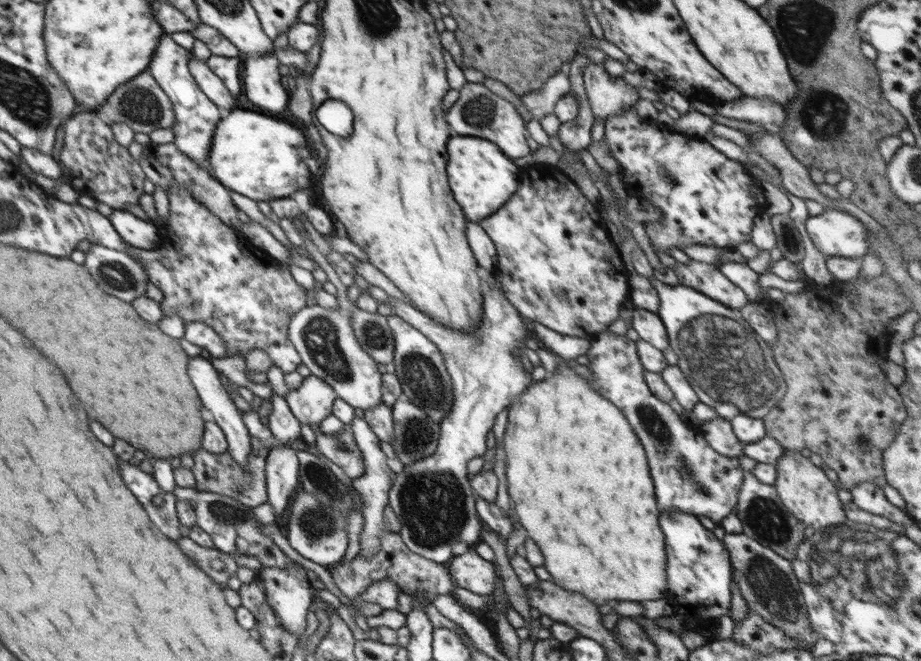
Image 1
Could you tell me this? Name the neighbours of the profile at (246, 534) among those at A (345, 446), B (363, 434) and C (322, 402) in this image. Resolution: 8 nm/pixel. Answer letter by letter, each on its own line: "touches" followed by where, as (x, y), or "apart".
A: apart
B: apart
C: apart

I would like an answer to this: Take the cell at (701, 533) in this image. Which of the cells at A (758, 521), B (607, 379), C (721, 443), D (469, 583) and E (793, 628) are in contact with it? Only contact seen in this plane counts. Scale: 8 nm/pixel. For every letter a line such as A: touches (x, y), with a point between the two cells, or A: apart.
A: apart
B: touches (678, 510)
C: apart
D: apart
E: touches (728, 552)

